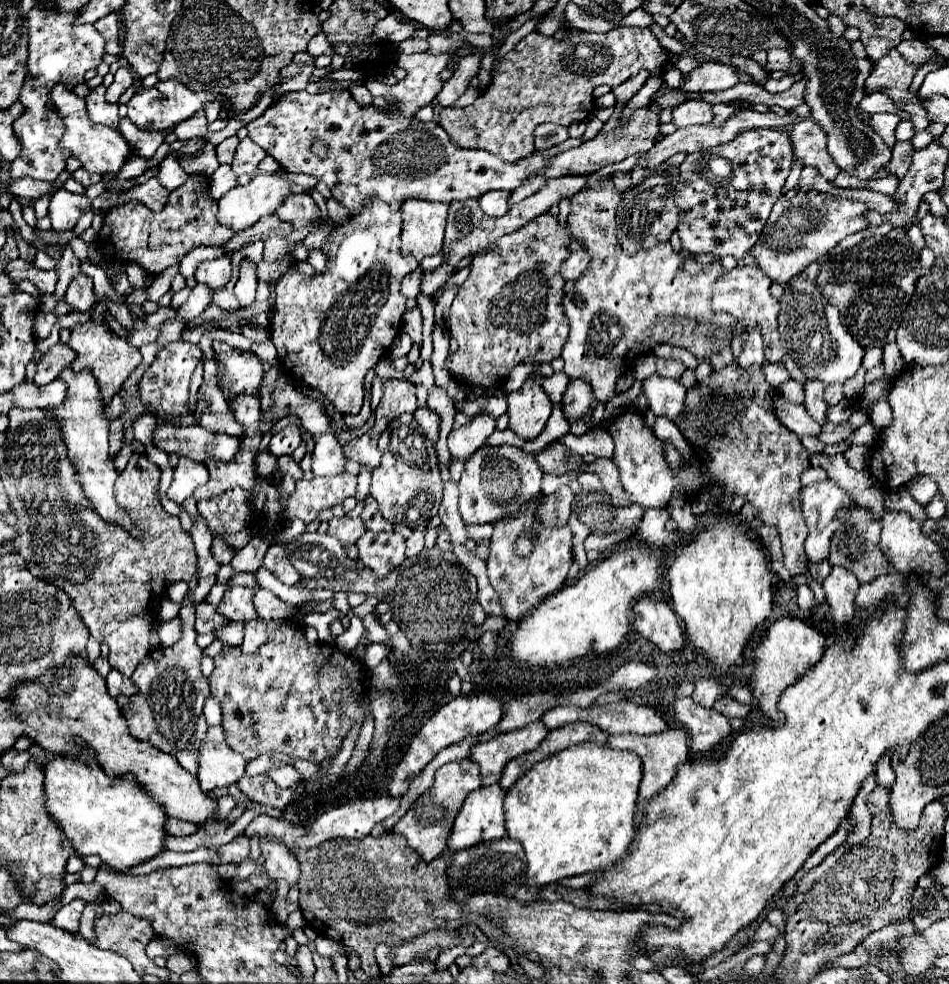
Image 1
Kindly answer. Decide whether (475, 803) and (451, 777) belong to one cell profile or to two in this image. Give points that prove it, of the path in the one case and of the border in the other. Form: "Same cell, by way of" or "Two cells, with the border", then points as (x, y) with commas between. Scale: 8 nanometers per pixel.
Two cells, with the border (447, 853), (446, 840), (450, 833), (450, 828), (453, 828), (455, 817), (462, 807), (463, 801), (471, 791), (482, 786)

